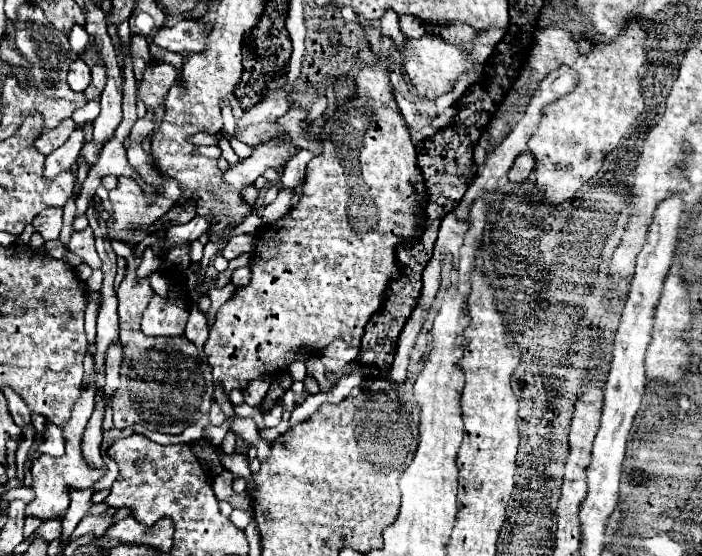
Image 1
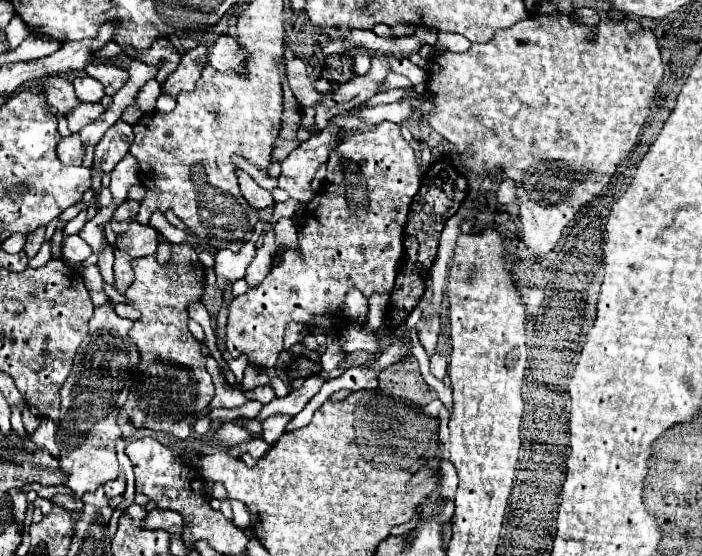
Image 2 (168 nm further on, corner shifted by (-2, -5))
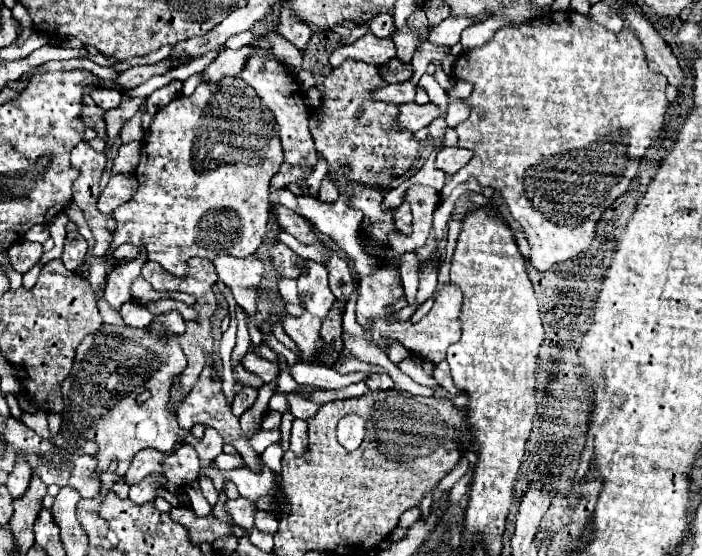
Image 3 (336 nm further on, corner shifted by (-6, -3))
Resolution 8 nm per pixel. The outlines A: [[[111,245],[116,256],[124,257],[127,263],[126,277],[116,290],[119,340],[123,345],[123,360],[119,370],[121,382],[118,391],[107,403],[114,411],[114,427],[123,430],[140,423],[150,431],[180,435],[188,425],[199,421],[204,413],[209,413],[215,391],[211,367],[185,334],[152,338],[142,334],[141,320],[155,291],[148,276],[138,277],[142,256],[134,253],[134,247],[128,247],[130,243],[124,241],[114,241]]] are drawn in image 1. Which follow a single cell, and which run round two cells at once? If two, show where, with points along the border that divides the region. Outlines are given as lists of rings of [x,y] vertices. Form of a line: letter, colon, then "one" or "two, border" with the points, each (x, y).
A: one

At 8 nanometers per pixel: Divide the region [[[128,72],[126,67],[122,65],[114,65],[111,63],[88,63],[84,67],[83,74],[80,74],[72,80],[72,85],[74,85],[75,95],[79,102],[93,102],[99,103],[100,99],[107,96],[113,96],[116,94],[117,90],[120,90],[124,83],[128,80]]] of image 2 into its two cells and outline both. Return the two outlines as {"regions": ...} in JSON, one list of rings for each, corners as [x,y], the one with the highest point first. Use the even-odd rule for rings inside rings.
{"regions":[[[[88,63],[84,67],[83,74],[88,75],[100,82],[104,86],[104,92],[107,96],[113,96],[117,90],[120,90],[124,83],[128,80],[128,72],[126,67],[122,65],[114,65],[111,63]]],[[[85,74],[76,76],[72,80],[72,85],[74,85],[75,95],[79,102],[99,103],[105,95],[104,86],[98,80]]]]}

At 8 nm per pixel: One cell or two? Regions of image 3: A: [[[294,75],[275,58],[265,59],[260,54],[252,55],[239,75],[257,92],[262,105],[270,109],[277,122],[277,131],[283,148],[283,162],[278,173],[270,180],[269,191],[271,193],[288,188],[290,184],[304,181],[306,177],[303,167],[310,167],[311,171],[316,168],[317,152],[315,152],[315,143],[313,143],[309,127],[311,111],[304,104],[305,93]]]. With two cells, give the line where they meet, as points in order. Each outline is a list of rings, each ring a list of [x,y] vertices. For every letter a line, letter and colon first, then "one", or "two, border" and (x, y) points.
A: one

